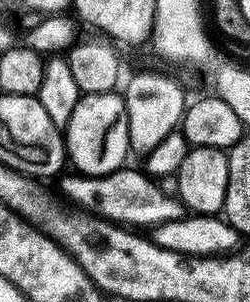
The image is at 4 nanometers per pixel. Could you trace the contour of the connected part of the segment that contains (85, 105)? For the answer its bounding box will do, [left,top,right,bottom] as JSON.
[65,92,131,177]

